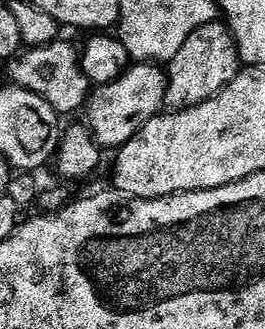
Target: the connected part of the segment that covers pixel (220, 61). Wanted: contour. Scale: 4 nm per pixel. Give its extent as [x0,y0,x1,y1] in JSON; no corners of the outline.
[165,21,238,112]

